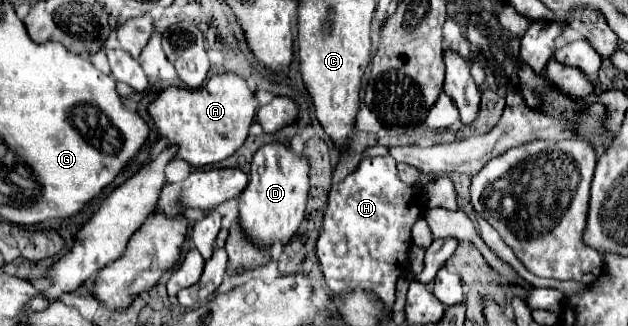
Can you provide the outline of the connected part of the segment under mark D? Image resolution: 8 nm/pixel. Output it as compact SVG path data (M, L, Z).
M279 141L267 143L253 155L249 183L243 191L243 195L239 197L241 227L245 229L247 237L259 245L273 245L275 241L287 243L305 217L307 195L309 195L309 161L307 161L307 157L301 153L293 153L289 149L289 145L285 145L285 143L279 143Z

